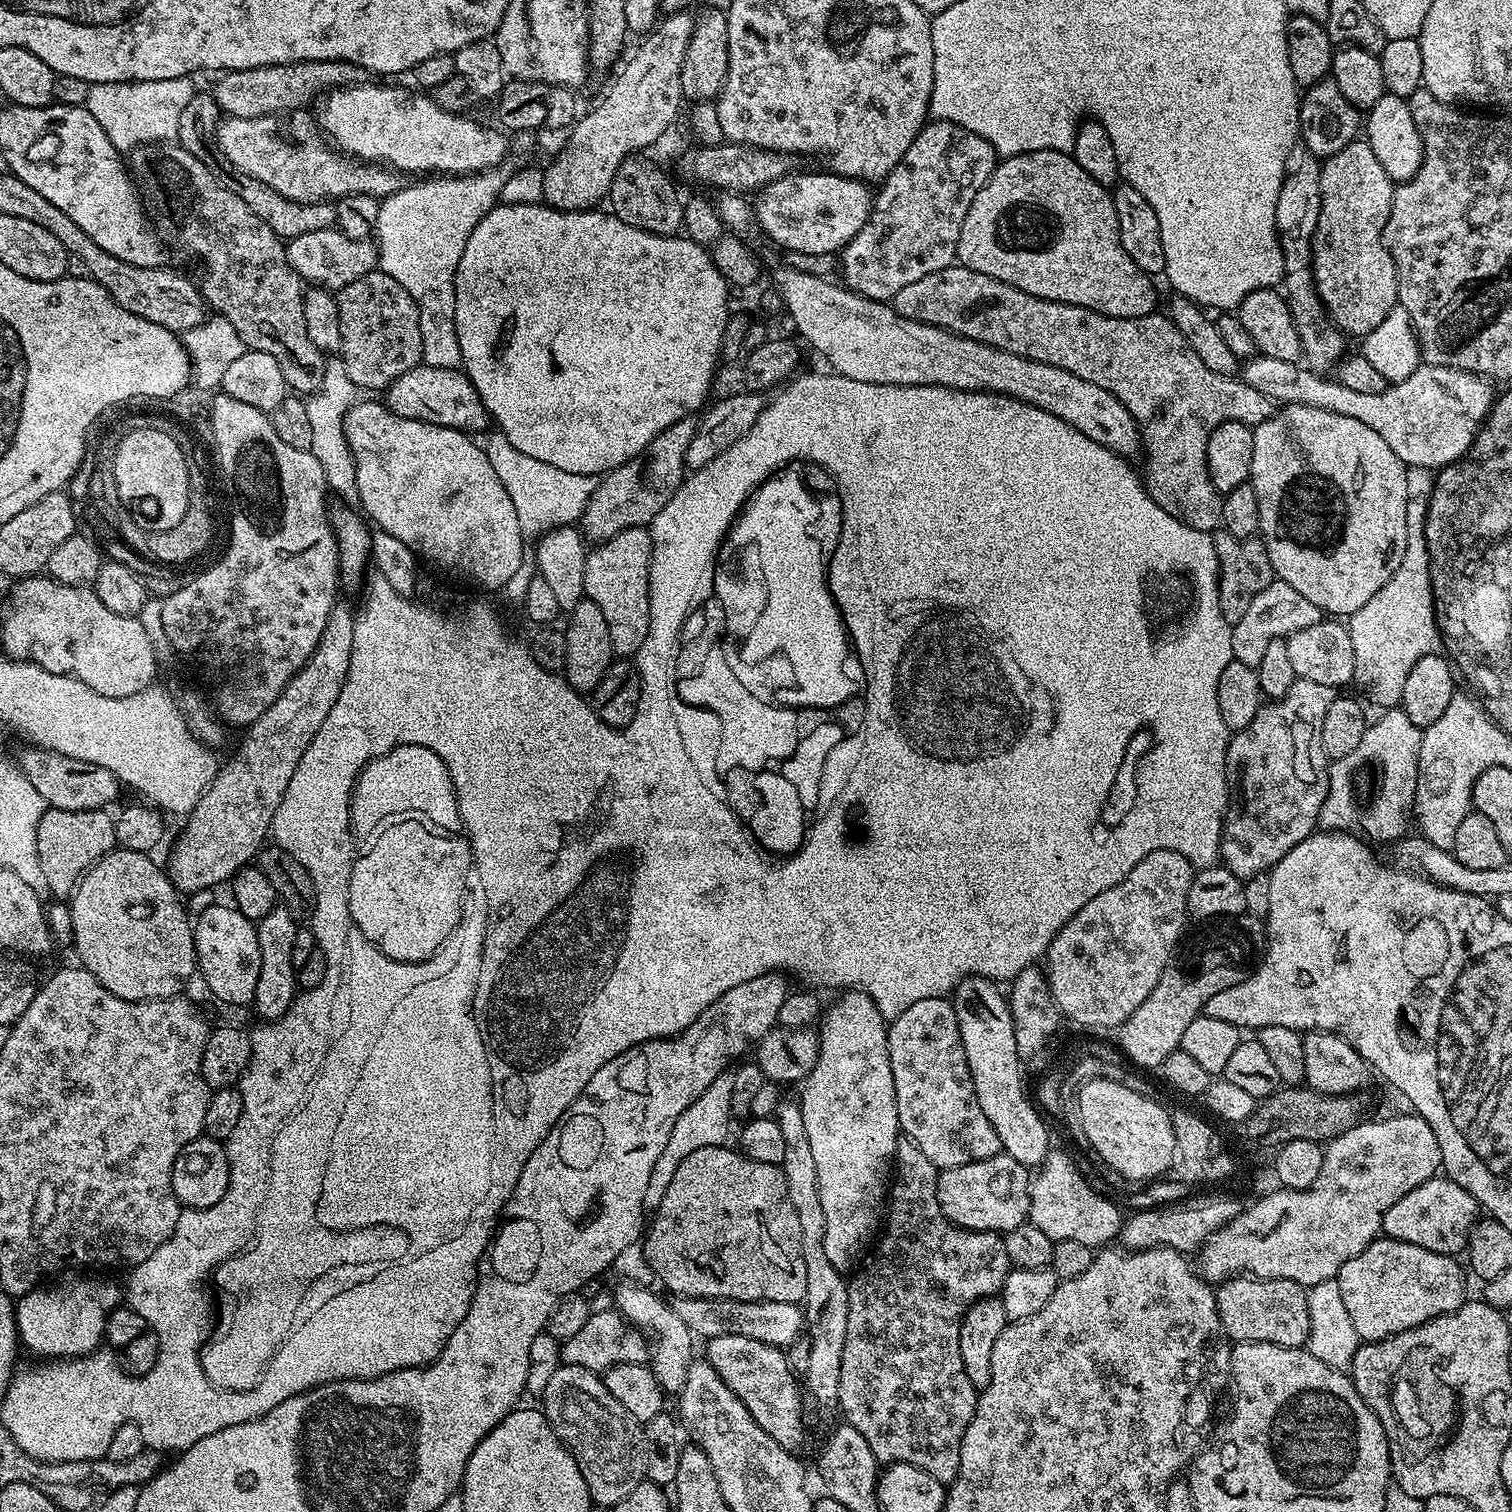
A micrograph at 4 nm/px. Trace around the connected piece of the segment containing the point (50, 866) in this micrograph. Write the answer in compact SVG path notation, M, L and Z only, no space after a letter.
M48 808L36 827L38 830L38 862L42 862L42 875L46 877L46 886L56 898L68 898L75 892L77 884L105 854L117 847L116 821L111 811L95 808L94 810L58 810Z

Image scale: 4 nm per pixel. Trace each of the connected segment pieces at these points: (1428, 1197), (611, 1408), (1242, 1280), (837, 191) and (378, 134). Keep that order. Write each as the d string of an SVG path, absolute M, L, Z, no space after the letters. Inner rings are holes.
M1437 1174L1414 1186L1410 1194L1402 1194L1402 1198L1386 1210L1382 1232L1390 1240L1410 1242L1414 1246L1434 1250L1434 1254L1459 1257L1468 1247L1477 1219L1478 1205L1474 1197L1447 1175Z
M561 1363L560 1368L554 1370L549 1384L546 1385L542 1397L542 1411L548 1424L556 1432L556 1437L560 1439L560 1443L568 1447L568 1453L574 1458L586 1482L588 1495L593 1505L611 1506L622 1502L622 1498L626 1498L630 1490L634 1490L634 1486L638 1486L646 1479L644 1471L646 1458L650 1452L646 1447L645 1429L628 1413L626 1406L622 1406L622 1402L618 1402L618 1398L614 1398L614 1394L606 1390L603 1379L597 1373L577 1364Z
M1245 1274L1223 1281L1215 1293L1218 1318L1229 1341L1257 1340L1287 1348L1307 1345L1311 1326L1305 1285L1282 1278L1257 1280Z
M827 170L804 172L801 176L789 174L780 180L759 189L754 196L754 220L776 244L781 244L788 252L802 254L839 253L862 230L872 212L873 193L868 193L869 185L863 180L854 180L847 176L837 176Z
M361 82L347 88L337 88L327 93L319 105L320 128L325 132L323 135L332 136L331 143L345 156L377 166L387 166L400 174L424 172L420 174L439 174L444 178L471 176L473 172L484 172L487 168L505 163L504 155L510 152L510 140L499 127L487 128L476 120L468 120L472 118L467 115L442 110L432 101L431 95L423 91L413 90L411 87L391 88L388 85L391 83L388 82L378 83L382 84Z

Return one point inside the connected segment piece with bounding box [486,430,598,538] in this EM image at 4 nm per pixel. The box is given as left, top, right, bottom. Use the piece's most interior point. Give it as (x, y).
(545, 498)

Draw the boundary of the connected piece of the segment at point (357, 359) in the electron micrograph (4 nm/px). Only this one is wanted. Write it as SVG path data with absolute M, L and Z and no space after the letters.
M379 270L367 272L362 278L350 282L350 286L339 289L336 305L342 326L342 346L338 356L357 389L386 390L394 378L402 378L406 370L423 361L422 330L416 304L390 274Z

